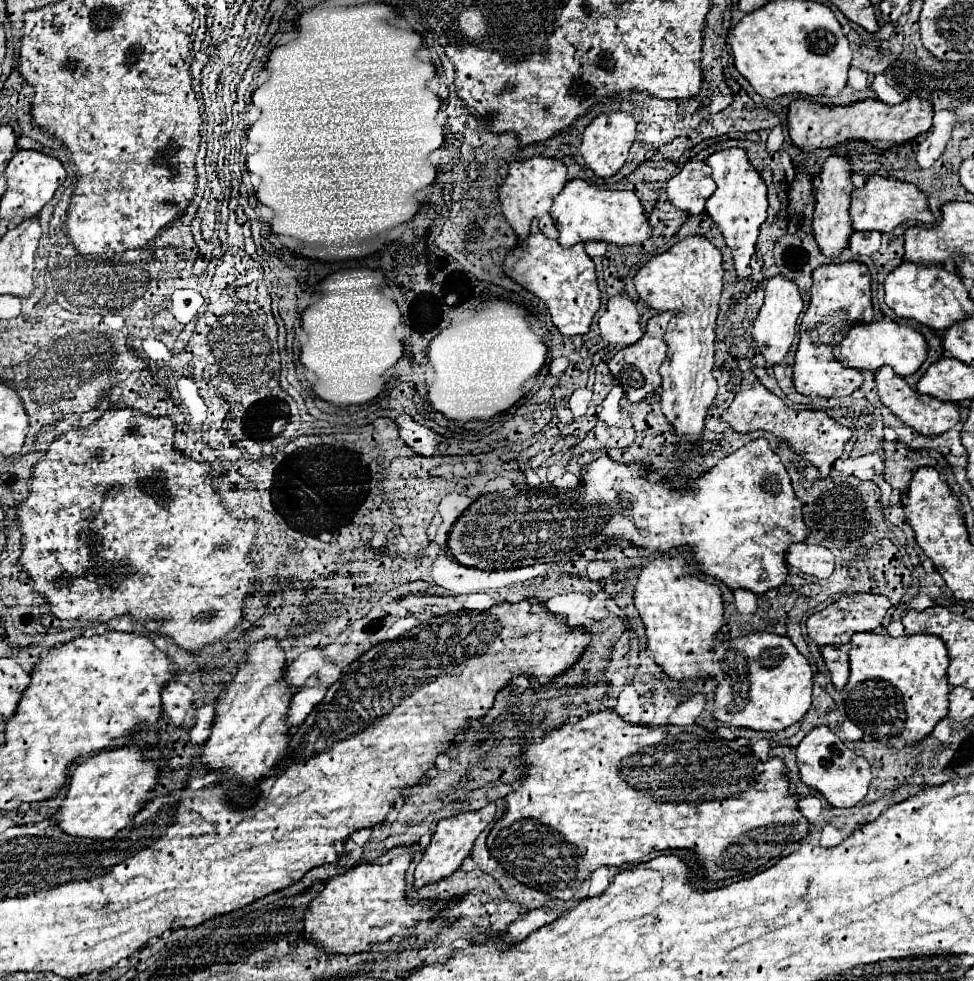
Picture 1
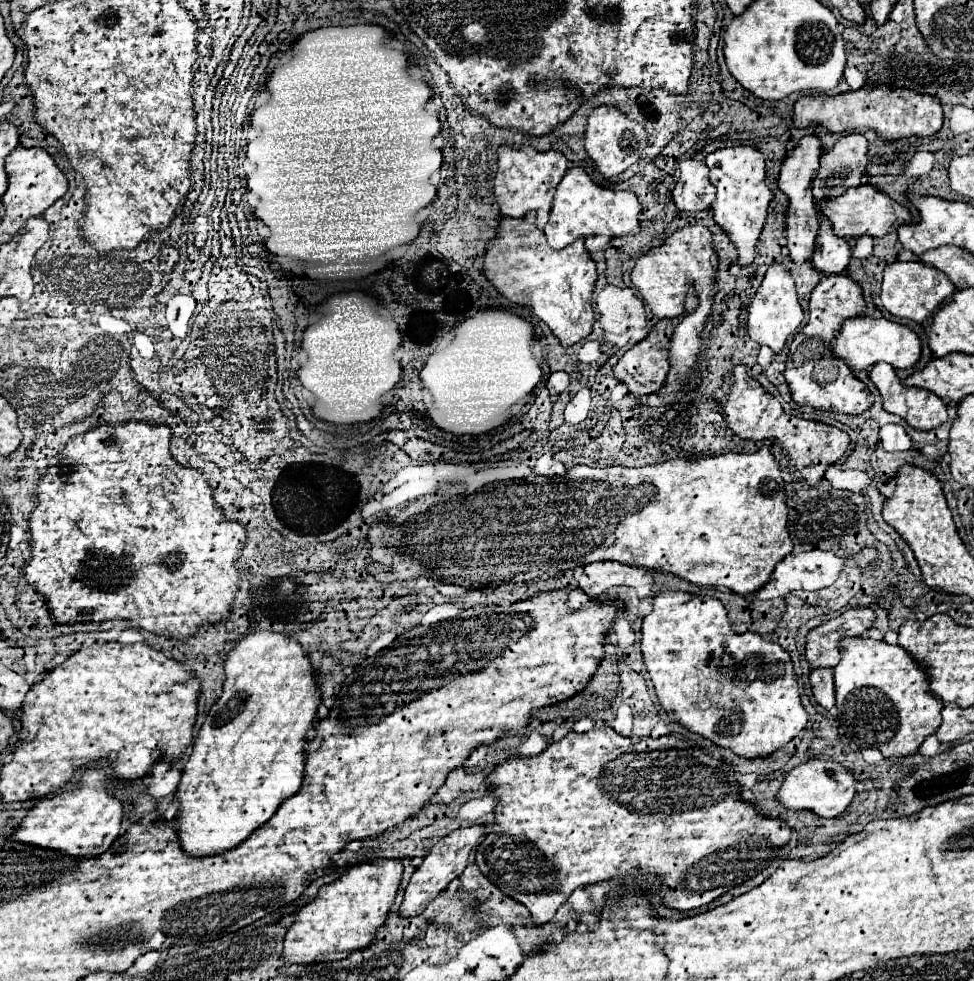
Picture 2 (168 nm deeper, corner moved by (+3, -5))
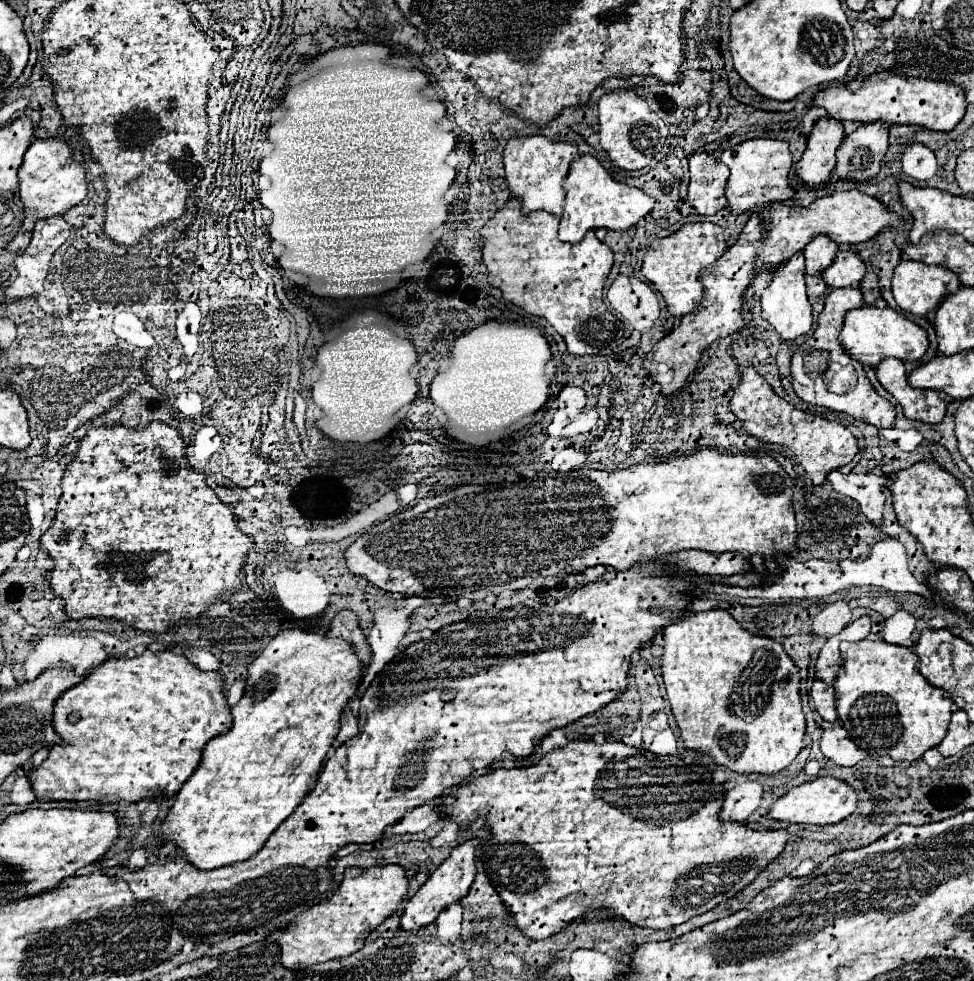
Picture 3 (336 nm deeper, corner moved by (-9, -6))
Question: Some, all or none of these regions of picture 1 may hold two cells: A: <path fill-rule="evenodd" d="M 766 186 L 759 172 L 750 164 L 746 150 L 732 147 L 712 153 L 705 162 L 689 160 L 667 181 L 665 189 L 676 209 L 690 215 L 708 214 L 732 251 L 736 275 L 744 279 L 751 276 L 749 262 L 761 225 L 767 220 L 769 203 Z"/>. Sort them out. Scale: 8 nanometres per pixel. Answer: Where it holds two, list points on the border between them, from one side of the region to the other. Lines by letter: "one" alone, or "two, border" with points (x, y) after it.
A: two, border (705, 161), (711, 169), (711, 178), (715, 184), (715, 188), (704, 203), (705, 211)

